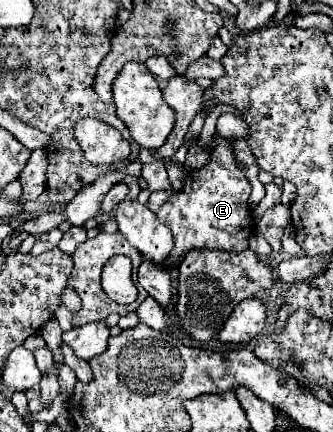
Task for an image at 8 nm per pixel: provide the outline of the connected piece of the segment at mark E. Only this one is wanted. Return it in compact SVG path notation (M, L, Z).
M223 137L215 139L219 145L211 149L209 163L203 169L187 173L183 189L165 201L157 211L159 221L163 221L173 233L173 251L177 251L177 255L185 255L193 247L223 247L225 251L243 251L247 249L247 239L255 231L251 207L247 203L251 185L245 179L245 173L235 165L229 141Z

